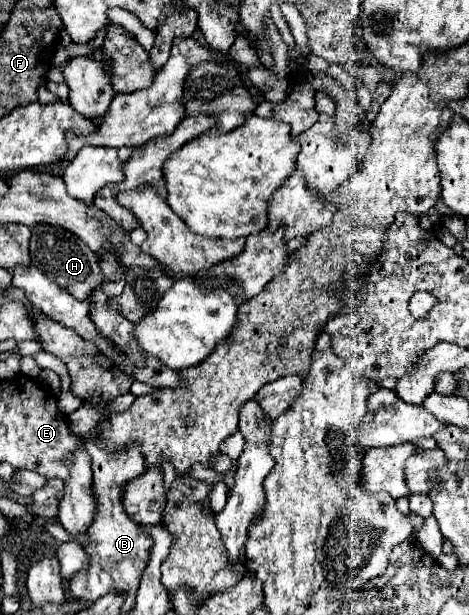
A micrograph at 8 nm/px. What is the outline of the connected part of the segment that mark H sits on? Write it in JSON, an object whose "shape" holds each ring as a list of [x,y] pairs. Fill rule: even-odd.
{"shape":[[[36,224],[32,226],[32,238],[30,238],[30,260],[32,266],[42,270],[48,278],[52,278],[60,288],[70,292],[78,300],[90,298],[92,290],[96,290],[102,284],[102,274],[98,266],[98,256],[72,232],[52,226],[52,224]]]}

